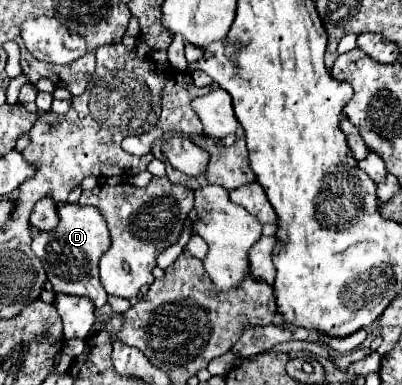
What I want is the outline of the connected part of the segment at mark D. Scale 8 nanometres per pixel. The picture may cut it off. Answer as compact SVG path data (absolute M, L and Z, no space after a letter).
M58 205L60 213L60 223L54 231L46 233L36 233L32 241L32 251L36 257L44 263L44 271L48 279L54 285L56 293L68 293L68 295L84 295L94 301L96 308L100 309L108 293L104 291L98 275L98 263L100 255L108 251L112 245L108 225L100 213L98 207L82 207L82 205Z

